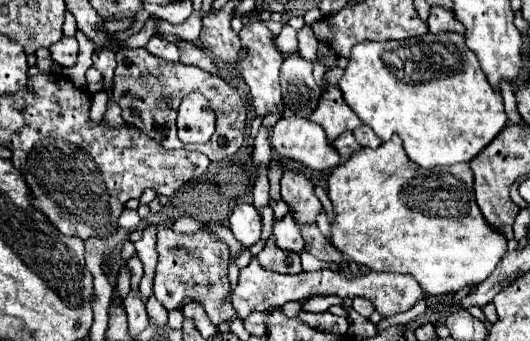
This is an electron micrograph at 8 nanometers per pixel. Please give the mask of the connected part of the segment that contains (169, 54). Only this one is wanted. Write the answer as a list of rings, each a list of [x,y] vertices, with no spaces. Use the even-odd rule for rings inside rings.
[[[157,35],[149,39],[149,43],[145,45],[145,49],[147,49],[151,55],[161,57],[161,59],[165,59],[165,61],[177,62],[179,60],[177,45],[171,43],[171,41],[167,41],[167,39],[161,39],[161,37],[157,37]]]

